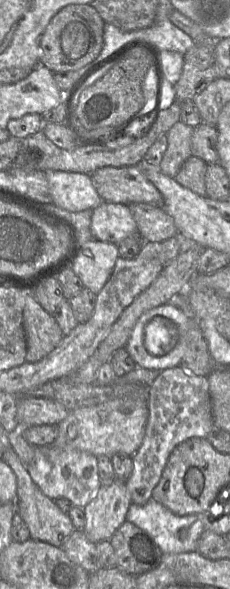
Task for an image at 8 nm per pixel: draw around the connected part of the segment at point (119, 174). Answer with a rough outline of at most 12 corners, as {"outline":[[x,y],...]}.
{"outline":[[138,165],[103,167],[91,179],[102,201],[162,206]]}

